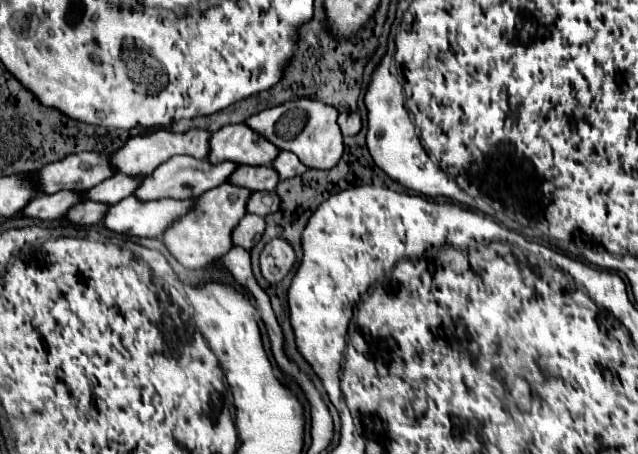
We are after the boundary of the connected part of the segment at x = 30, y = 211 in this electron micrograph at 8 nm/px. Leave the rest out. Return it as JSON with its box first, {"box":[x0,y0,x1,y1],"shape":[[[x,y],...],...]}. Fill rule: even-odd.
{"box":[18,193,80,221],"shape":[[[54,193],[52,197],[32,197],[18,215],[52,221],[62,217],[76,203],[80,203],[80,193]]]}

